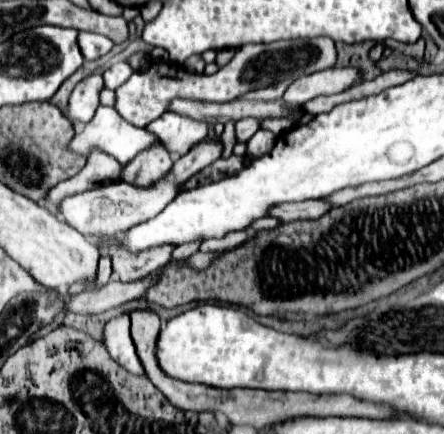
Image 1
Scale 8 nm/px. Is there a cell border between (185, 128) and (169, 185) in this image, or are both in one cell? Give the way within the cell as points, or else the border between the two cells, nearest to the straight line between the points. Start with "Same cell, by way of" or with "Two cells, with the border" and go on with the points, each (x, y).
Two cells, with the border (175, 159), (182, 157), (183, 155), (186, 155), (195, 145), (198, 145), (201, 141), (204, 141), (206, 138), (208, 138)

